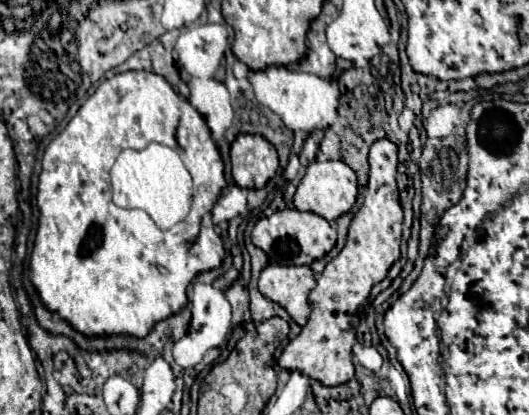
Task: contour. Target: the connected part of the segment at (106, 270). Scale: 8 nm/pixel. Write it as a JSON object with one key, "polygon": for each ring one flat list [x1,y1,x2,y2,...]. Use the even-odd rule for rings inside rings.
{"polygon":[[147,70,123,72,107,78,77,110,73,120,57,134,43,154,43,170,39,174,37,208,39,226,31,252,31,282,39,292,43,306,67,320,77,332,87,338,125,334,143,338,159,320,167,320,187,306,189,282,205,270,219,268,225,258,221,240,199,240,201,222,211,214,213,202,207,200,207,190,223,190,228,184,223,178,223,160,203,116,185,100,175,94,169,82],[149,142,159,142,175,148,193,176,195,202,189,216,171,230,160,230,143,210,119,208,111,200,109,170,121,150,141,150]]}

